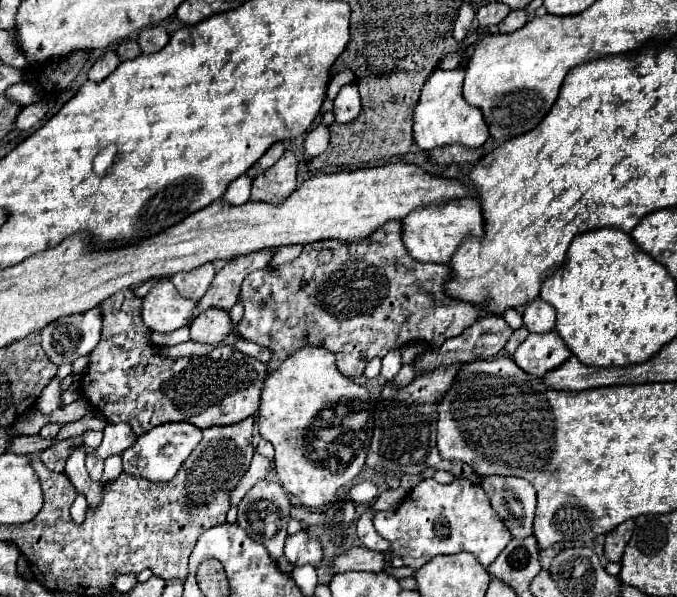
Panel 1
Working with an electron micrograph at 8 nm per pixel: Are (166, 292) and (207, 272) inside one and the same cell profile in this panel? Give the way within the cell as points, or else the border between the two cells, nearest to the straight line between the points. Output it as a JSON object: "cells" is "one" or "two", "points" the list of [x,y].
{"cells":"two","points":[[170,278],[170,281],[182,297],[198,302]]}

